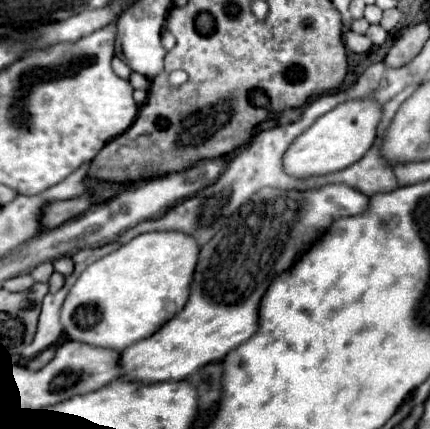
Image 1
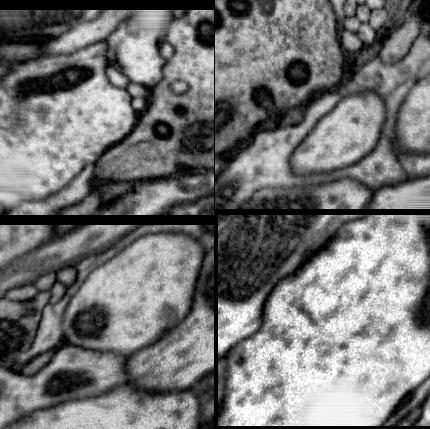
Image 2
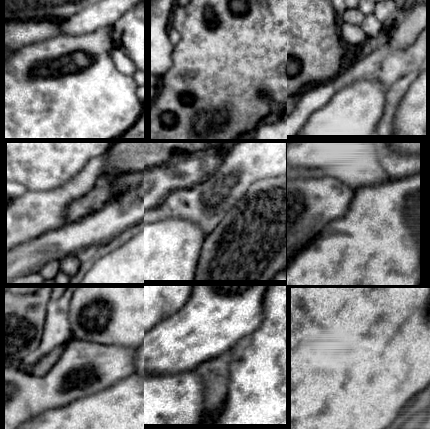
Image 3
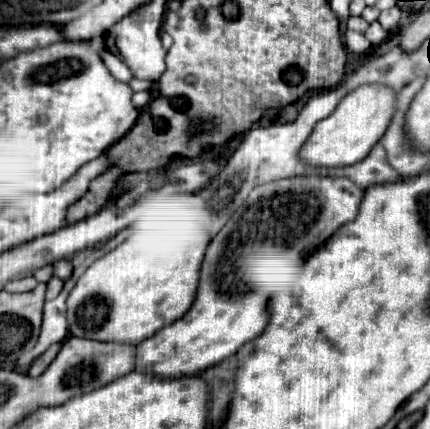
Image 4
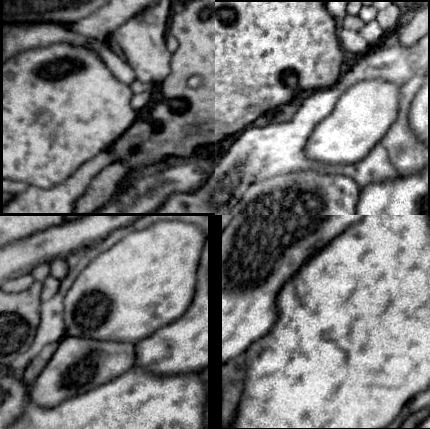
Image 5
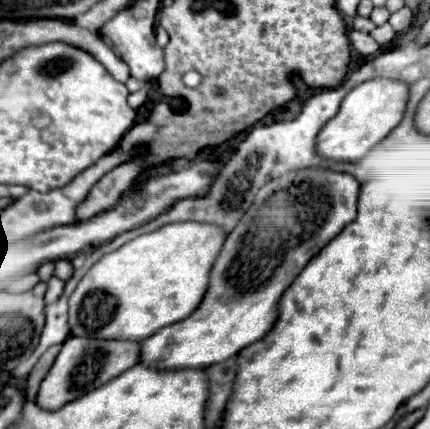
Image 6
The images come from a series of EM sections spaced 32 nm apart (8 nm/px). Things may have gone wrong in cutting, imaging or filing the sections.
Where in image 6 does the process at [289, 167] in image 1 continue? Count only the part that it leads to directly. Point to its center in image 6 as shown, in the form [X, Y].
[374, 109]

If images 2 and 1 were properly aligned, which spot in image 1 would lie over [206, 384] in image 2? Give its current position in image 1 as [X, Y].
[207, 374]

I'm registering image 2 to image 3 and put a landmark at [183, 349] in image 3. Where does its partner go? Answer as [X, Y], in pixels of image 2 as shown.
[185, 365]

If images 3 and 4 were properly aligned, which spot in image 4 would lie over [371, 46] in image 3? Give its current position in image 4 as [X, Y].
[375, 54]

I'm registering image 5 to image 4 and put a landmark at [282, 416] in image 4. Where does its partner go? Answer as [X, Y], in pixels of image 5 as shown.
[287, 416]

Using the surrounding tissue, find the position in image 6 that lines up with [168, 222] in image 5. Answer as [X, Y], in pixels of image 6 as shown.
[181, 225]

